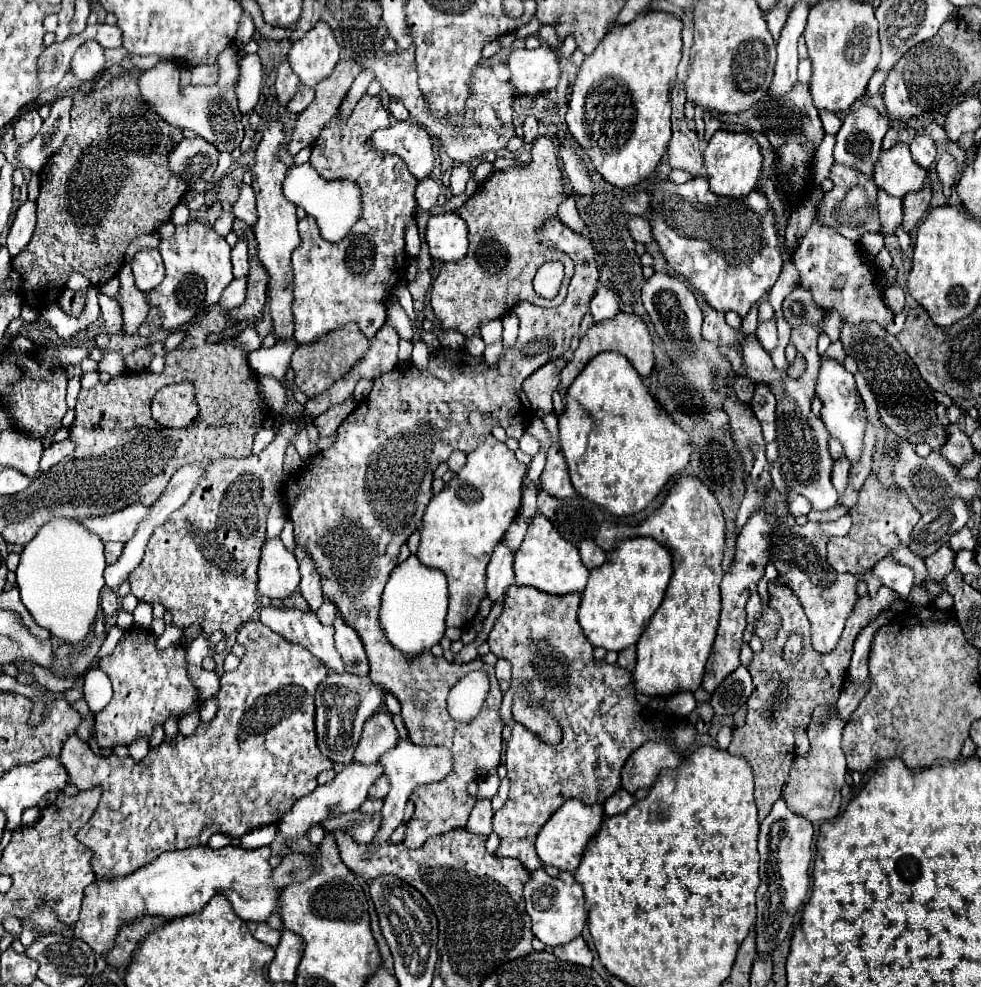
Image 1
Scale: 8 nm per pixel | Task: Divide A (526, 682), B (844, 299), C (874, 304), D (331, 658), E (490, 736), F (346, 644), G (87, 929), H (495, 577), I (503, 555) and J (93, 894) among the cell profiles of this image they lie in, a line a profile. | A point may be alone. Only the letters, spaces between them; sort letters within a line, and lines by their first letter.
A
B C
D
E
F
G J
H I

